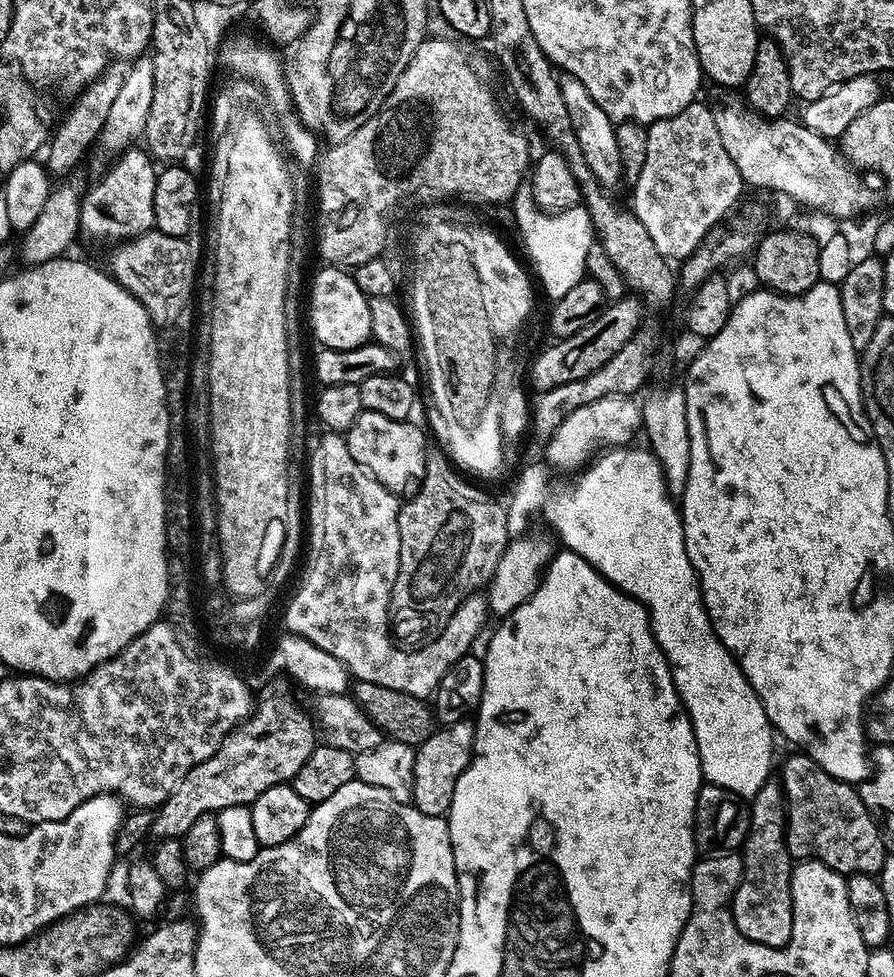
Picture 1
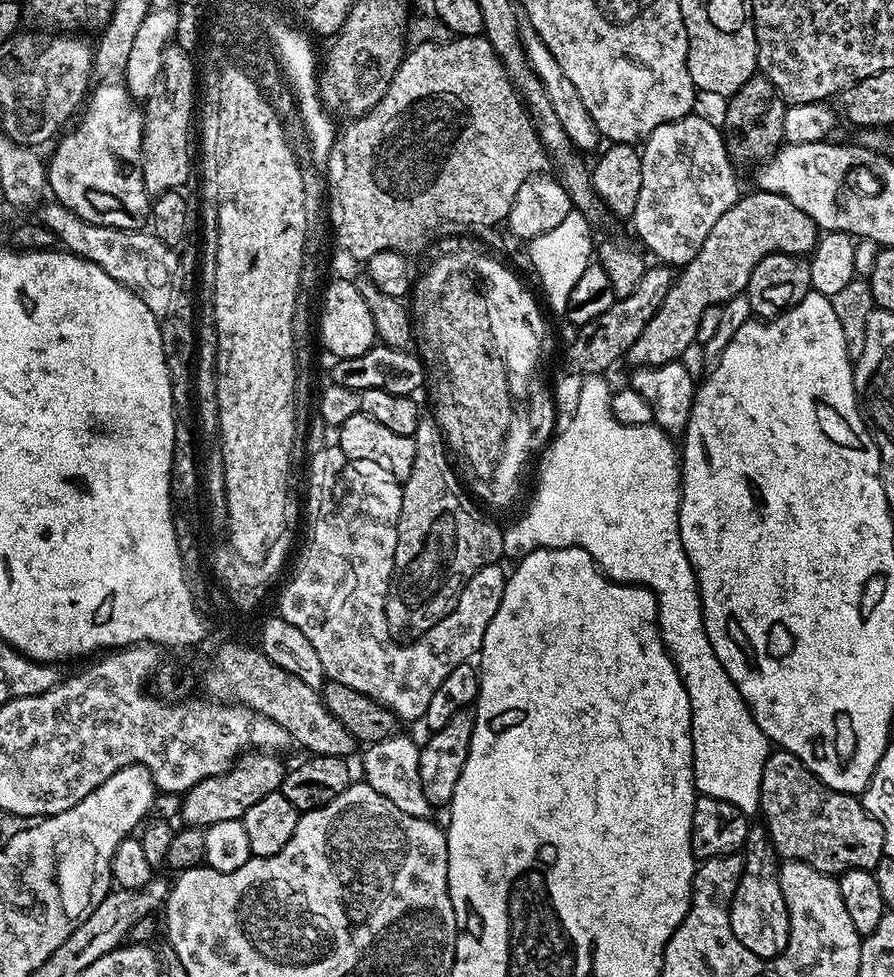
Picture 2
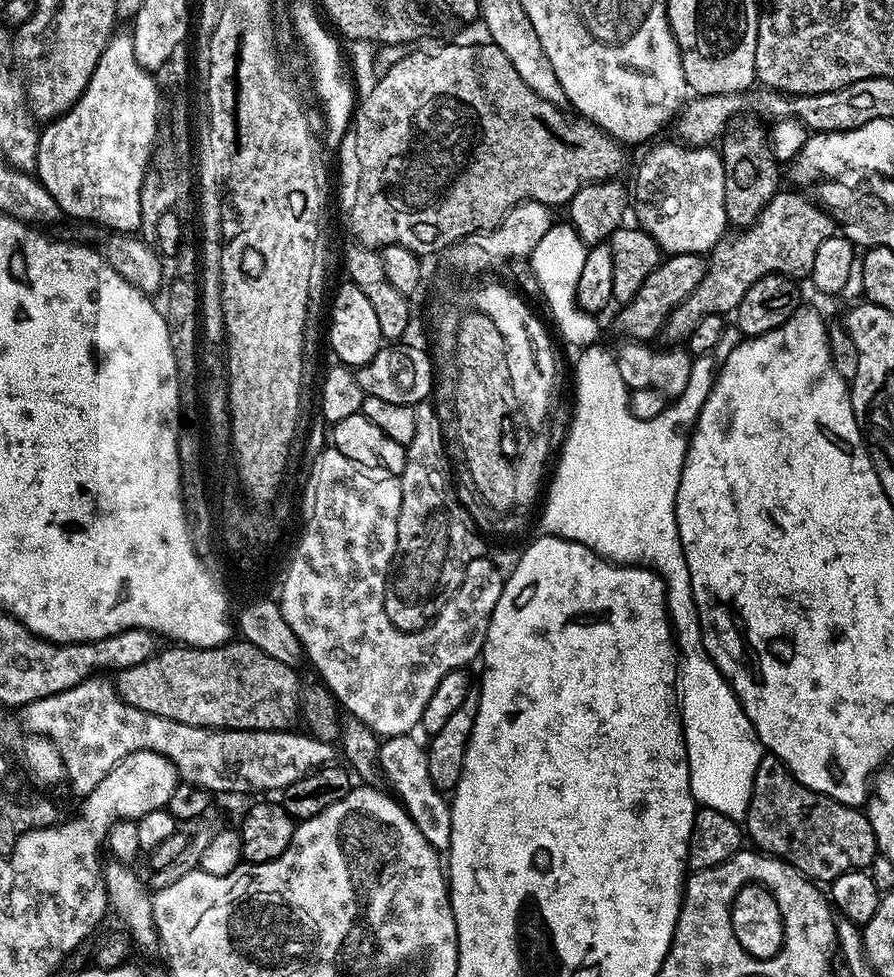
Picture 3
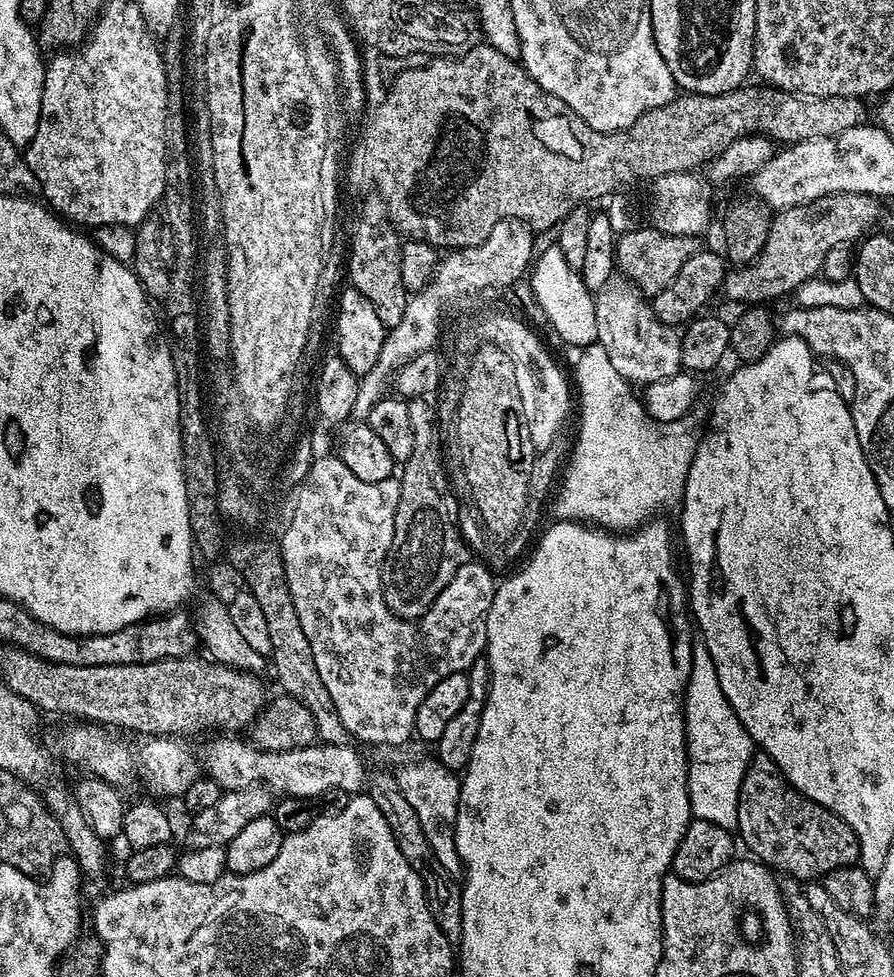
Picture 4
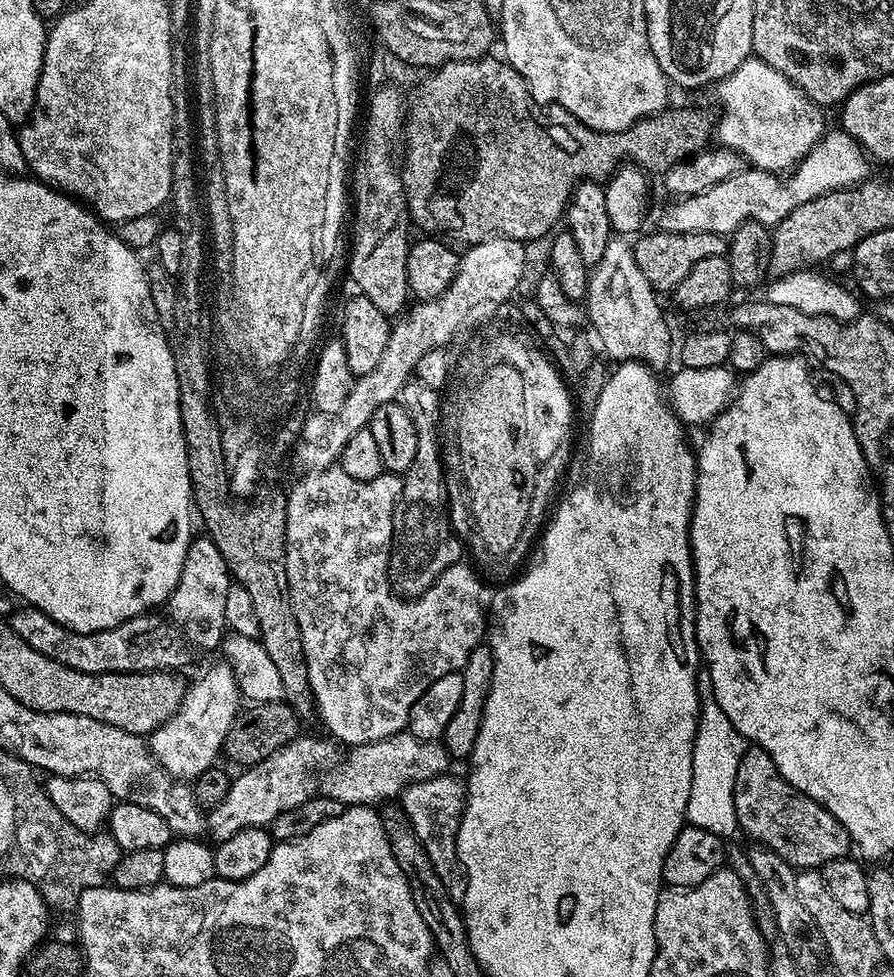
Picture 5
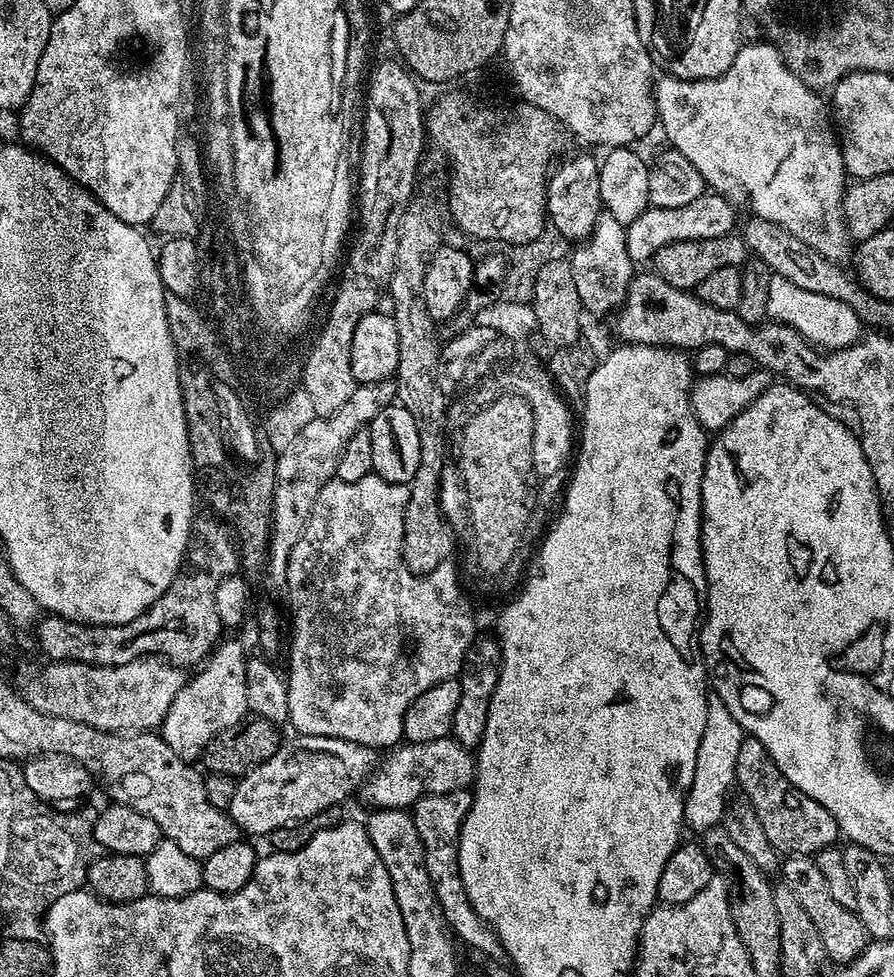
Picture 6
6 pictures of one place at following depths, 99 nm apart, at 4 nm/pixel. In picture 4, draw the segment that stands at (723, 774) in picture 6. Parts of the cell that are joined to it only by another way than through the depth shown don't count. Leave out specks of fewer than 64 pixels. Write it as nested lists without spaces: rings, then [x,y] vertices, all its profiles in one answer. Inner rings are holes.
[[[703,642],[692,645],[692,665],[682,697],[682,711],[684,741],[688,744],[688,797],[693,817],[735,830],[742,778],[746,778],[754,745],[746,726],[738,722],[738,714],[734,714],[730,702],[726,702],[726,694],[722,694],[714,658],[710,658],[710,650],[706,650]]]

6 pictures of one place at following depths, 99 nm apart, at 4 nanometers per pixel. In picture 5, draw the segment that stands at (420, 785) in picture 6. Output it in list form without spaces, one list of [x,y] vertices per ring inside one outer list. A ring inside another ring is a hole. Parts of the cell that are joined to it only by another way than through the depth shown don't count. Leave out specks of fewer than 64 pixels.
[[[407,730],[392,737],[382,738],[381,741],[357,744],[349,752],[352,753],[345,758],[344,765],[325,771],[318,784],[323,795],[338,798],[338,802],[346,806],[380,806],[385,802],[395,801],[408,785],[443,776],[449,771],[448,764],[450,765],[450,757],[443,743],[419,740],[411,736]]]

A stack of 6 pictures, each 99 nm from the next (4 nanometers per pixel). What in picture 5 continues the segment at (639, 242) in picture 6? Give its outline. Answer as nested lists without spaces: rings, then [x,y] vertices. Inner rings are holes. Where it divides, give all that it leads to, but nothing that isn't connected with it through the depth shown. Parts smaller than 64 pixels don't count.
[[[843,130],[825,131],[824,136],[810,149],[800,163],[787,174],[764,172],[761,168],[744,166],[732,177],[712,185],[701,193],[677,199],[656,216],[655,227],[661,232],[709,232],[727,237],[735,228],[753,220],[775,226],[798,206],[827,192],[854,188],[869,179],[869,157],[858,141]]]

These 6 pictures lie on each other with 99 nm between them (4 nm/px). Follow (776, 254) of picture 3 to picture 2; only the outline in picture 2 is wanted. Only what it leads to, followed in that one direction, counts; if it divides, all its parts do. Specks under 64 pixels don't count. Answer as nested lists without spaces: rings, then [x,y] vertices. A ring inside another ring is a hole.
[[[752,190],[749,196],[741,195],[739,200],[734,202],[714,224],[709,236],[705,238],[701,248],[696,252],[696,257],[679,269],[666,298],[662,298],[662,306],[658,306],[654,318],[646,322],[646,330],[642,330],[638,342],[630,346],[630,350],[626,353],[626,360],[629,360],[632,366],[642,368],[677,363],[683,357],[680,355],[691,344],[697,343],[696,335],[698,334],[698,322],[702,322],[702,310],[715,304],[722,306],[730,298],[741,295],[750,282],[754,268],[764,256],[772,252],[784,252],[787,255],[803,257],[816,247],[817,239],[816,224],[802,210],[798,210],[794,202],[790,202],[782,194]]]

